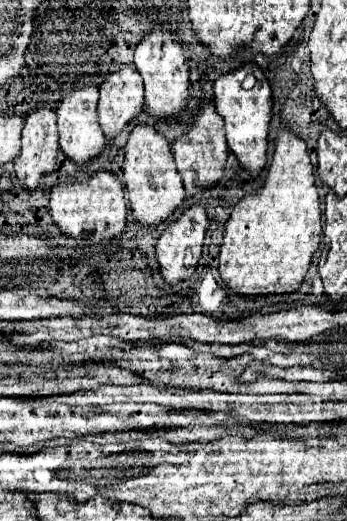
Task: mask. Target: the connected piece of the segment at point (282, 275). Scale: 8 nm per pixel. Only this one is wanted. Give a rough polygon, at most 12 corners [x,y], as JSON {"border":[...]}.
{"border":[[279,131],[265,185],[225,223],[221,279],[293,293],[319,241],[307,145]]}

